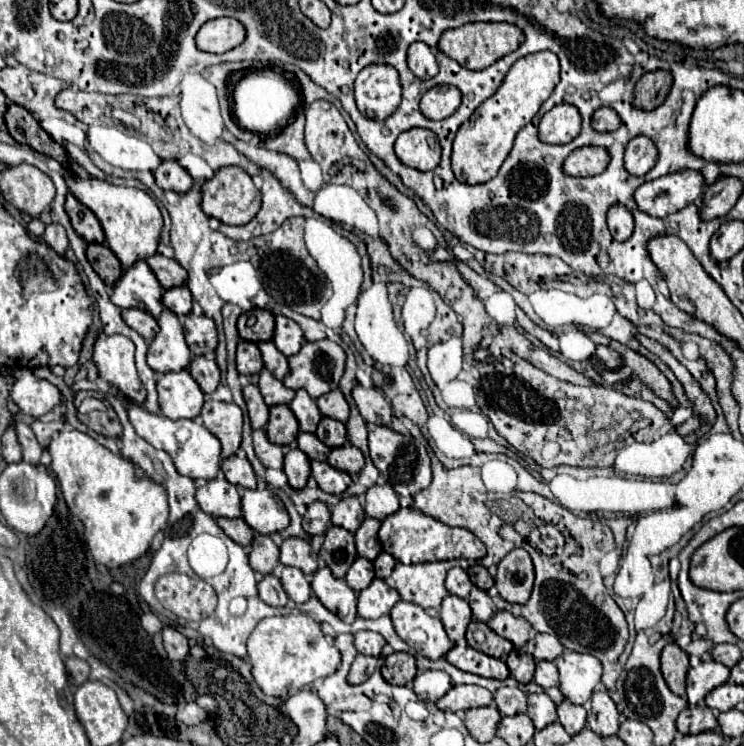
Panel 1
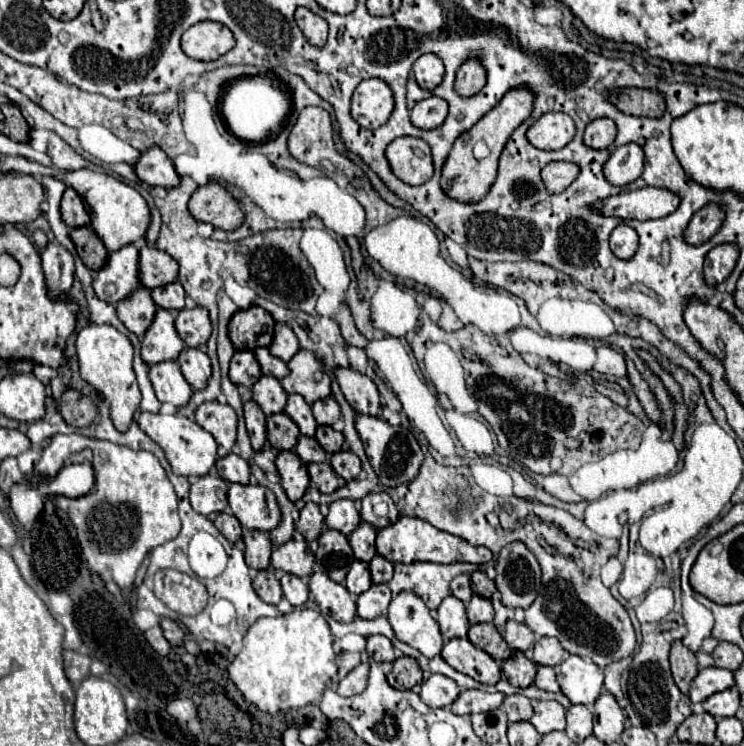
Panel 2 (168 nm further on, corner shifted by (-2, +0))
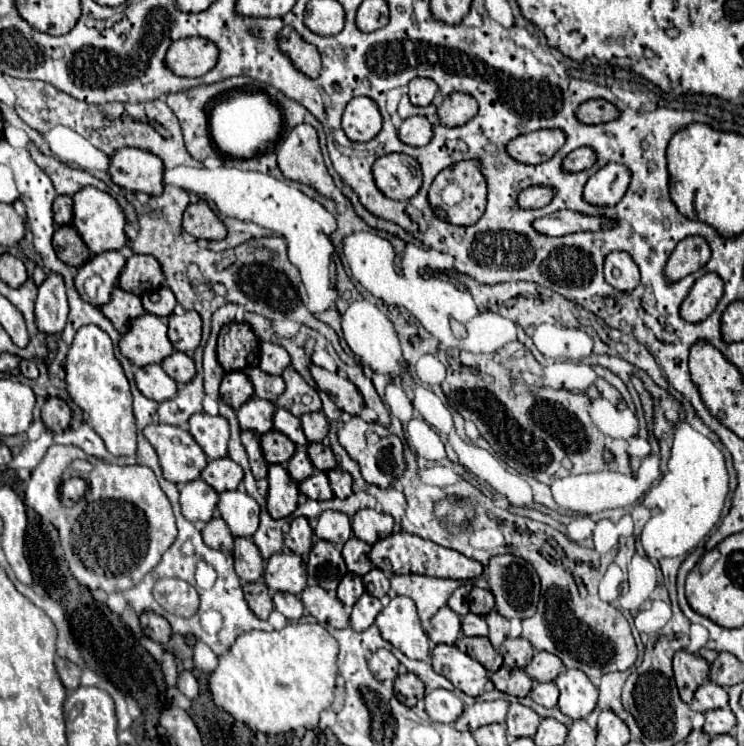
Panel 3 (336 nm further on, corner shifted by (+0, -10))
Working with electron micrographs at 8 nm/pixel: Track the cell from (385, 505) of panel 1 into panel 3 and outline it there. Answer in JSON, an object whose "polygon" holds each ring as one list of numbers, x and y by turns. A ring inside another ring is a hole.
{"polygon":[[365,508,353,516,353,534,367,544,375,544,377,540,389,536,391,532,393,532,393,516,389,514]]}

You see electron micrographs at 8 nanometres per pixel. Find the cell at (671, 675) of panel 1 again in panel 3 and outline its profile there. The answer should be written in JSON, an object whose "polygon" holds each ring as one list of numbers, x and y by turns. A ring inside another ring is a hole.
{"polygon":[[679,650,673,656,673,670,675,670,675,682,677,682,679,696,683,702,689,704,695,690,707,680,709,664,697,654]]}

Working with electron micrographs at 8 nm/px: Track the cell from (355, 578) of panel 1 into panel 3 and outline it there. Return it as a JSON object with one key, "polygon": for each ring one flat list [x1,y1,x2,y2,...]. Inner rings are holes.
{"polygon":[[349,572,349,574,341,580,341,584,339,584,339,588,337,588,337,598,339,598,345,606,351,608,351,606,361,598,363,592,365,592,365,584,363,584,361,576]]}

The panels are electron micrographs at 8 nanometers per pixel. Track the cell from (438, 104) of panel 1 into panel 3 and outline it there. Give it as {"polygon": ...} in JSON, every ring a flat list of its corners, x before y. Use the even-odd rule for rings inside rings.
{"polygon":[[411,116,403,120,399,138,411,146,425,146,433,138,433,124,425,116]]}

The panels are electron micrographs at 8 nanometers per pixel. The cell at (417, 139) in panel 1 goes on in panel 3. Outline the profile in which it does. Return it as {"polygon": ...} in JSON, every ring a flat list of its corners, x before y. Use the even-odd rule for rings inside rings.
{"polygon":[[385,154,377,158,373,178,385,196,403,202,413,198,423,182,421,164,407,154]]}

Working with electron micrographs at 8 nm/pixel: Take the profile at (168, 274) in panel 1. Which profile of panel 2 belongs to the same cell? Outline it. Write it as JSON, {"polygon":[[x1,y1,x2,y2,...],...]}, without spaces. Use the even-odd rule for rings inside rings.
{"polygon":[[141,248,139,250,139,282,143,288,159,288,175,282,177,278,177,262,159,248]]}

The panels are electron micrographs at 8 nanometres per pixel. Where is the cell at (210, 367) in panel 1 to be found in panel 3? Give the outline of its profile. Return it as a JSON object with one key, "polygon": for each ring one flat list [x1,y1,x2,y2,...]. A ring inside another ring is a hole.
{"polygon":[[175,352,175,354,167,356,161,366,163,366,163,370,165,370,175,382,179,382,179,384,191,382,191,380,195,378,195,374,197,374,195,362,193,362,187,354,183,354,183,352]]}

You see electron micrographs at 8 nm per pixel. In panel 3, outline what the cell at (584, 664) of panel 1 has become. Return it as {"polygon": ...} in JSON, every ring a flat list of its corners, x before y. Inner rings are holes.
{"polygon":[[565,670,559,674,555,680,559,688,559,710,577,720,577,718,587,718,593,708,597,706,597,696,599,690,591,684,587,674,583,670]]}

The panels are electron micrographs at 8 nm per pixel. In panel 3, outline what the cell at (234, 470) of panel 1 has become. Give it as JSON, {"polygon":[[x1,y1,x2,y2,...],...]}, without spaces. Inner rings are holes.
{"polygon":[[219,458,207,462,205,470,201,472,201,478,217,492,225,492,235,490,239,486,239,482,243,480,243,470,231,458]]}

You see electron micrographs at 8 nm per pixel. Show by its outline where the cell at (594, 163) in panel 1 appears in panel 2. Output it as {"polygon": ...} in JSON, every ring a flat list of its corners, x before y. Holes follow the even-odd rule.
{"polygon":[[551,162,541,170,541,180,549,194,563,192,579,174,579,168,569,162]]}

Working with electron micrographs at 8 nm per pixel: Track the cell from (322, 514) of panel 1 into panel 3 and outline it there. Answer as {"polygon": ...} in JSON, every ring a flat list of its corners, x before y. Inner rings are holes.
{"polygon":[[303,516,293,518,291,530,289,530,289,534,285,534,285,546,291,552,299,554,299,556,311,552,311,546,313,546,313,528,309,526,307,518,303,518]]}

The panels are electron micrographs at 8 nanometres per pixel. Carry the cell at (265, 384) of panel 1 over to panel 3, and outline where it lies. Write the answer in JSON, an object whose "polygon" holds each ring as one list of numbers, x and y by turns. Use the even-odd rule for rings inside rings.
{"polygon":[[251,396,239,410,239,426,241,430,253,430,257,436,269,432,273,428,273,414,277,406,271,400,263,400,259,396]]}

